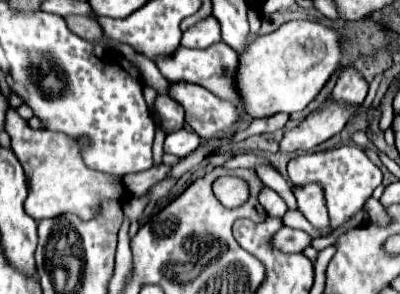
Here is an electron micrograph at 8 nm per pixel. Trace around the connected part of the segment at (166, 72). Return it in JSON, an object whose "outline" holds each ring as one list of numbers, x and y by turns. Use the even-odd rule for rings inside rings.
{"outline":[[219,41,207,49,187,49,187,47,179,47,179,51,175,51,175,55,169,55,167,59,157,59,155,65,159,67,161,75,167,81,189,81,189,83,197,83,205,89,209,89,211,93,215,93,217,97,223,97,227,101,239,103,239,95,235,89,235,69,237,69,237,61,239,55,235,55,235,51,231,51,231,47,227,47,227,43]]}

